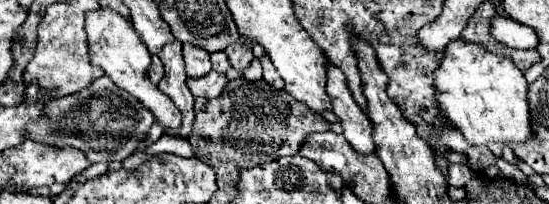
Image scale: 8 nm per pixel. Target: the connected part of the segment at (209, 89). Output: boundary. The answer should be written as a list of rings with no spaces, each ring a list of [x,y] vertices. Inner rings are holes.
[[[211,71],[211,73],[207,73],[207,75],[199,77],[199,79],[191,79],[189,77],[185,83],[191,89],[193,97],[207,97],[207,99],[211,99],[211,97],[219,97],[221,95],[223,87],[227,85],[227,77],[223,73]]]

